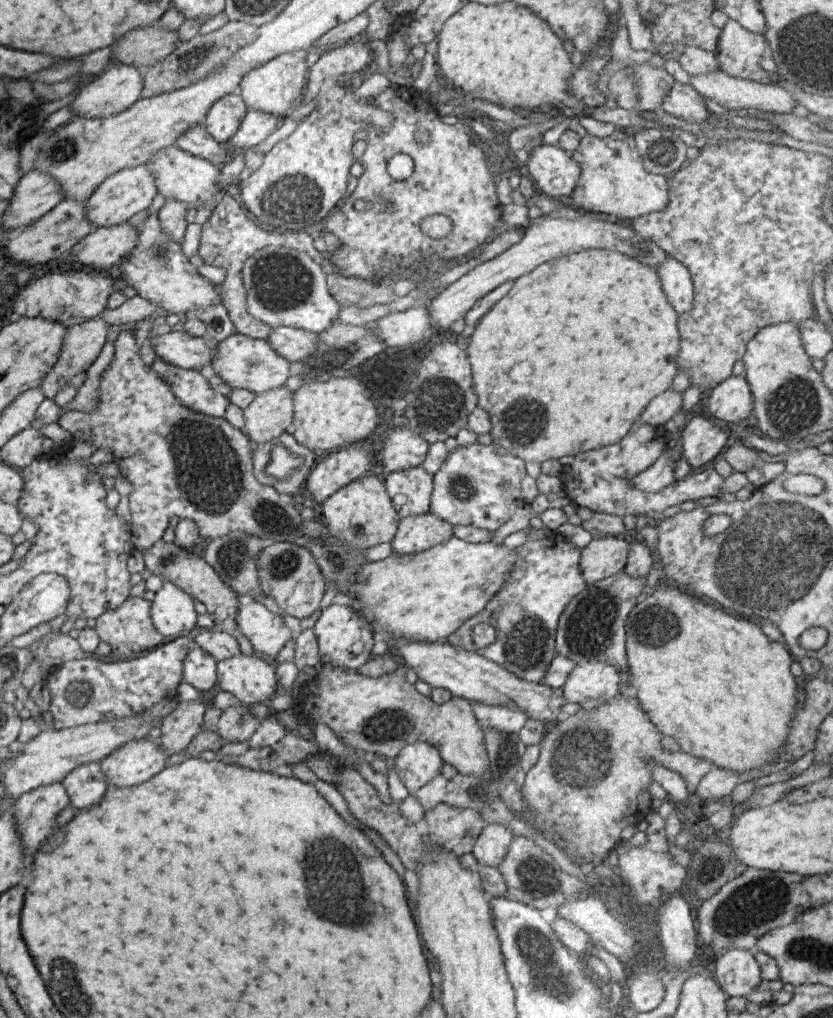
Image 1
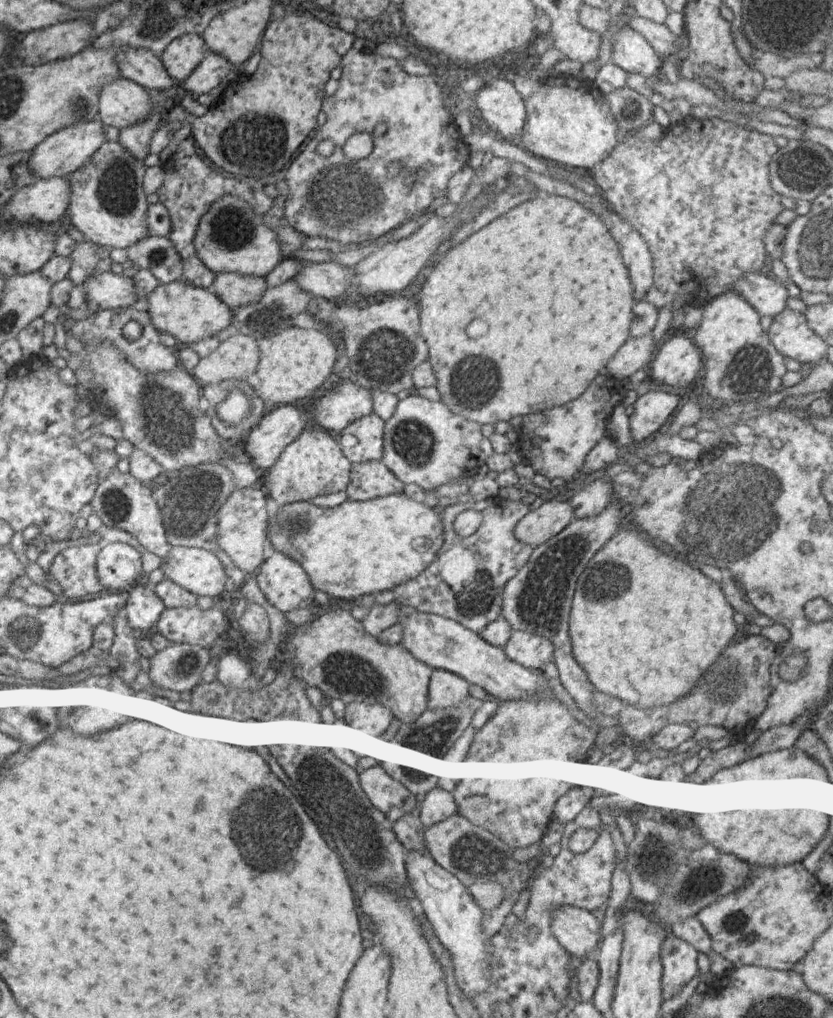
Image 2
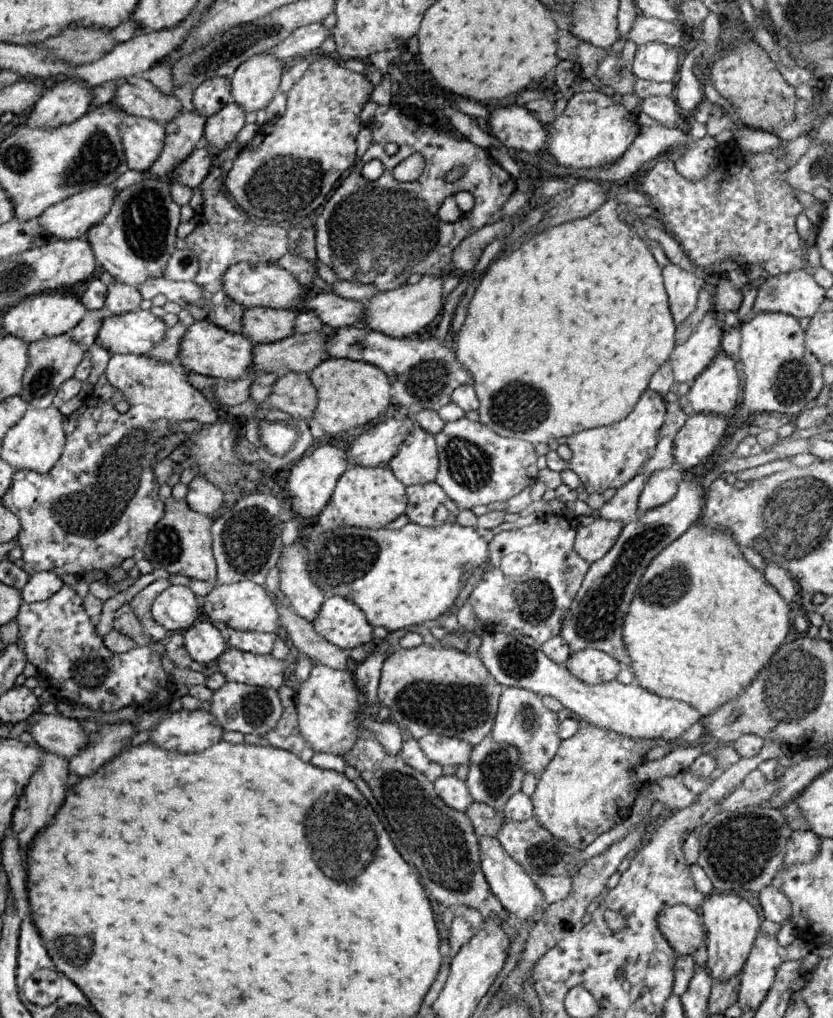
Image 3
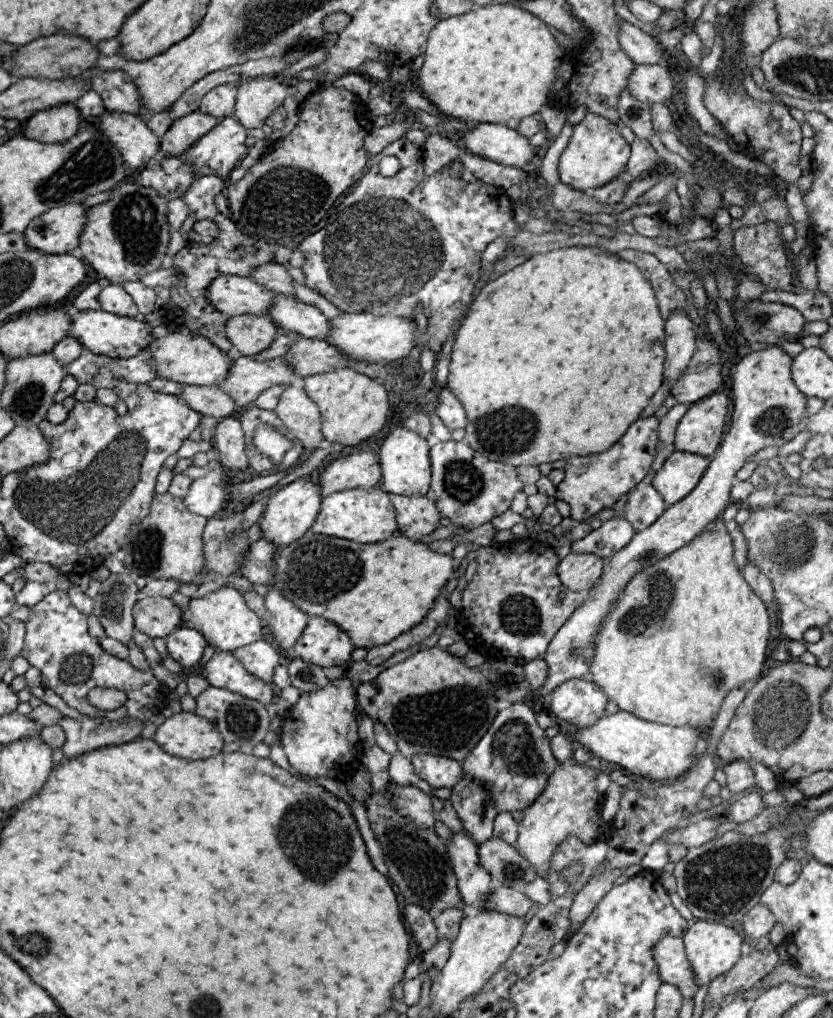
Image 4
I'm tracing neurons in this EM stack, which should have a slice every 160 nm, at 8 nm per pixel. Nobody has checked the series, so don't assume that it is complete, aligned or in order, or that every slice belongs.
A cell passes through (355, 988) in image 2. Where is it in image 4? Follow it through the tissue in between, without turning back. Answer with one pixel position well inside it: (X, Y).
(483, 944)

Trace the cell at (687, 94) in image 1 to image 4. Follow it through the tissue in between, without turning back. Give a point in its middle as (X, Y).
(653, 84)

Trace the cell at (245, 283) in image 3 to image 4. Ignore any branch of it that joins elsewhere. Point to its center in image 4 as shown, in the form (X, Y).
(234, 296)

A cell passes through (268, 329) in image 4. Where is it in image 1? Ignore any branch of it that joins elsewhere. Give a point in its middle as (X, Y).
(294, 344)

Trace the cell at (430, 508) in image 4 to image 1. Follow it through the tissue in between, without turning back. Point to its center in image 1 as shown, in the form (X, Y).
(416, 533)

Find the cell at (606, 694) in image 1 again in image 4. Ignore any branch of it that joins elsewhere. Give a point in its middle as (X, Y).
(580, 703)

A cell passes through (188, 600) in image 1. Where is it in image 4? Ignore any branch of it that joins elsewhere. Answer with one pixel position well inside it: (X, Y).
(155, 617)

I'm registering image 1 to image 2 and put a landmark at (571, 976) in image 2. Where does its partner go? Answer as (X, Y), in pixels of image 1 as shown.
(635, 995)

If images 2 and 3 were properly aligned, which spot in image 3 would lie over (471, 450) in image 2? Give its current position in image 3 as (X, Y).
(526, 468)

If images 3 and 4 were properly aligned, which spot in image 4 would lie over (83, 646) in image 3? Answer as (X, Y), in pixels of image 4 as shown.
(69, 653)

